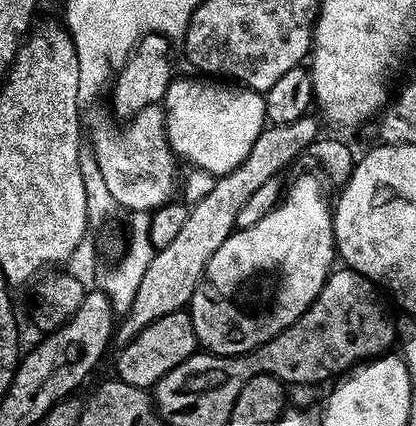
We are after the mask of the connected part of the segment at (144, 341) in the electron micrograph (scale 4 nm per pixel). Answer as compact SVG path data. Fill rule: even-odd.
M179 310L154 320L154 324L150 324L142 332L138 332L138 336L134 336L132 342L127 342L116 358L114 374L117 379L126 384L152 388L156 386L160 378L176 365L182 364L192 354L197 353L197 350L198 343L191 313Z

